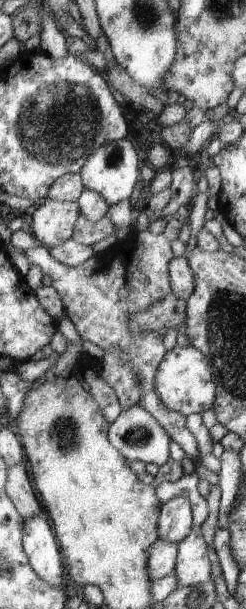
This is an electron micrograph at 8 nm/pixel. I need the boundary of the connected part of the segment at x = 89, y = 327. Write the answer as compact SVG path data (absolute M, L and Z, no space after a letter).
M133 229L132 235L118 240L115 247L91 256L78 266L67 267L66 264L59 263L50 248L41 243L35 243L30 249L24 250L24 254L29 258L30 264L41 267L42 275L51 277L51 286L62 299L65 315L75 325L82 341L91 342L103 351L118 348L123 353L122 357L126 358L128 365L138 374L138 386L142 395L138 405L146 408L166 428L173 443L179 444L187 457L196 463L199 479L206 479L211 487L217 484L218 474L198 463L198 443L187 429L186 417L182 413L168 410L155 391L154 377L167 353L163 337L157 332L136 334L131 331L134 314L149 310L172 292L168 265L174 257L167 236L153 235L149 230Z

